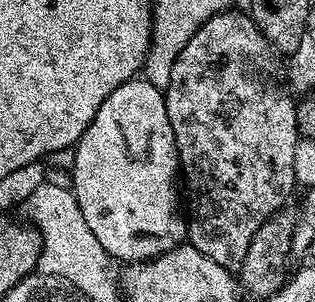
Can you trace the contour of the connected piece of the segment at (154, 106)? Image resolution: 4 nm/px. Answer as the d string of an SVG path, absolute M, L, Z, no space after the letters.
M144 78L126 80L120 86L116 86L116 90L112 90L112 94L108 94L108 98L104 98L104 106L100 106L100 110L96 110L96 118L92 118L92 122L84 130L81 138L78 139L78 143L73 149L73 154L72 191L76 202L79 203L81 213L84 214L84 220L87 222L88 228L92 230L92 234L99 240L101 246L107 251L107 254L120 262L124 260L126 260L125 262L141 262L151 259L151 257L159 251L158 239L160 239L161 236L170 236L174 239L171 241L178 242L187 235L187 221L183 219L183 217L182 220L178 217L178 188L180 192L178 147L172 134L172 122L168 122L168 110L166 109L166 97L163 89L152 86L152 82L148 82Z

